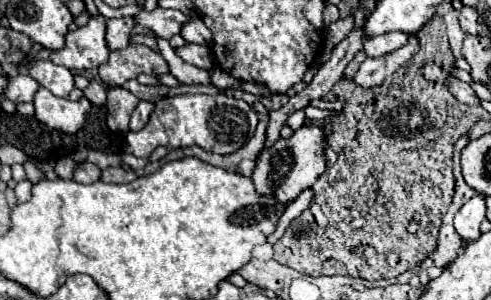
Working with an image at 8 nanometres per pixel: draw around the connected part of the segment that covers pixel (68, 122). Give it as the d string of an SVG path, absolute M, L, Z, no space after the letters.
M41 86L35 92L33 106L35 106L35 118L39 122L47 124L53 130L73 134L83 126L85 116L91 108L91 102L85 96L79 98L77 102L71 102L67 98L53 96L47 88Z

